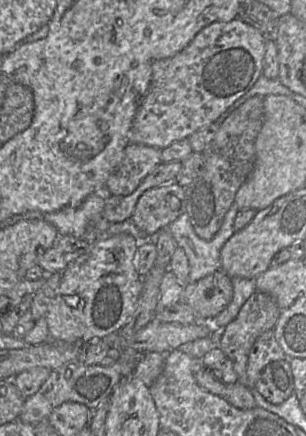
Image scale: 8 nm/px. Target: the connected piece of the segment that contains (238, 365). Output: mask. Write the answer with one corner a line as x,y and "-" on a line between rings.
255,290
240,308
236,317
222,330
219,337
219,348
231,360
238,381
245,385
248,355
255,340
265,331
274,328
281,310
274,299
258,290

